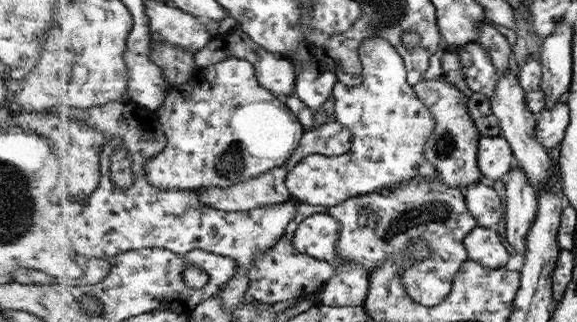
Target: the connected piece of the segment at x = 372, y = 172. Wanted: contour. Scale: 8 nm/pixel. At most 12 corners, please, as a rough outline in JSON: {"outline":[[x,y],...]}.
{"outline":[[385,39],[361,85],[335,83],[350,149],[291,170],[293,197],[336,206],[439,176],[437,120]]}

